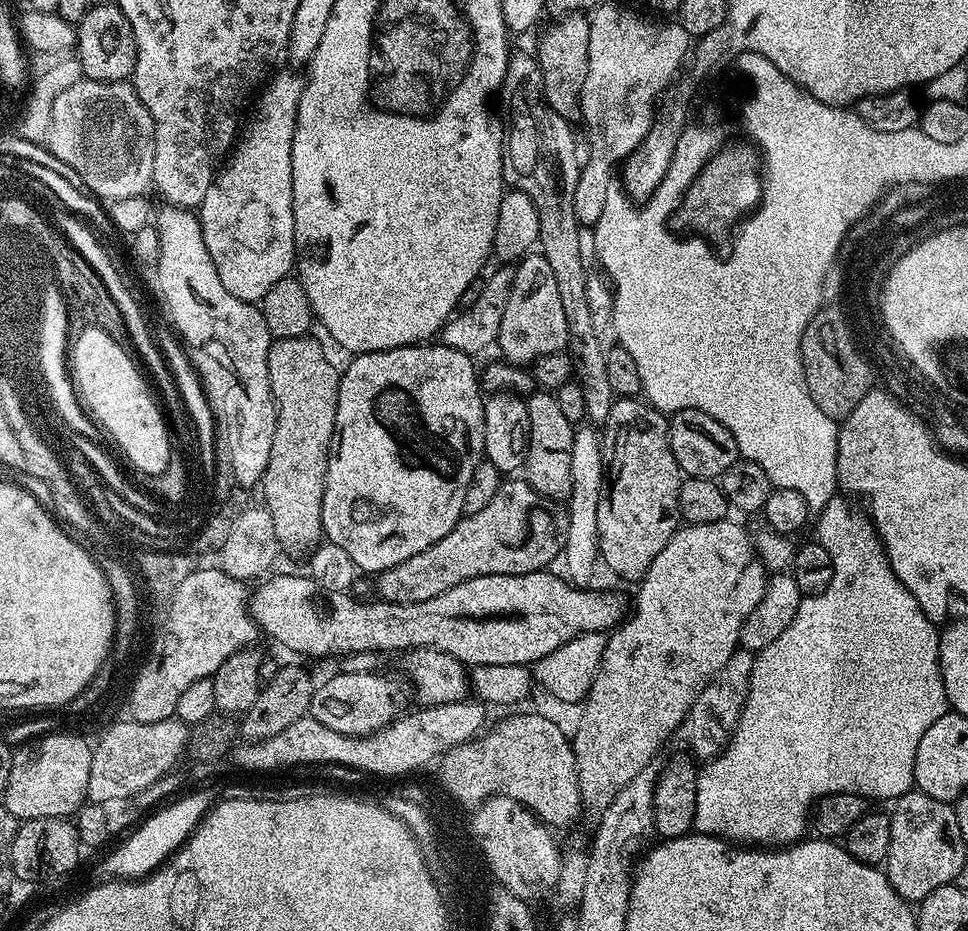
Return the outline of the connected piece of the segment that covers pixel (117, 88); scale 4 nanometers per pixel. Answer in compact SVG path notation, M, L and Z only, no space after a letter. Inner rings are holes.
M81 78L56 98L46 147L79 173L93 197L111 202L145 195L153 187L155 129L131 83Z

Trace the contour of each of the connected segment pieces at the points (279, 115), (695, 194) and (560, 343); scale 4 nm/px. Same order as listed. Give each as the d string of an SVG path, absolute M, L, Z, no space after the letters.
M279 72L267 81L268 89L266 84L259 93L260 101L258 96L255 101L256 113L253 114L248 129L246 124L226 163L212 177L210 190L206 190L206 198L202 198L198 209L202 238L206 242L206 250L210 250L210 258L214 258L214 270L218 270L222 286L226 286L226 290L230 290L234 298L242 298L247 304L263 301L266 290L270 290L274 282L290 275L296 262L290 150L294 146L296 111L304 89L305 77L296 72Z
M725 143L709 158L676 207L674 224L677 229L685 228L688 231L685 233L696 238L724 236L757 207L762 195L762 160L751 143L743 143Z
M529 254L514 268L514 282L506 302L506 314L502 314L502 330L498 330L499 355L509 364L532 366L544 355L565 351L568 337L566 313L562 311L562 297L558 295L558 278L554 278L554 270L550 270L550 262L546 262L543 254Z

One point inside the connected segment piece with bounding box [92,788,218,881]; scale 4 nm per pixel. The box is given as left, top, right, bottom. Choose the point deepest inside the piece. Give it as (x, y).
(148, 846)

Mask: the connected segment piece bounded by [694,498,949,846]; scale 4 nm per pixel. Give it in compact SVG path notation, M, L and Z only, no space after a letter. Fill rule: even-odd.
M833 498L829 504L824 507L815 517L816 520L816 536L815 539L822 545L826 546L826 550L830 550L830 558L832 559L832 577L830 578L830 586L826 586L826 590L822 590L817 596L804 596L798 606L798 614L794 614L794 622L790 622L790 626L786 626L786 631L778 634L778 638L774 638L774 642L770 642L770 646L766 646L761 652L755 653L756 661L754 662L754 670L750 678L750 686L748 687L748 697L744 703L744 714L740 718L739 724L736 725L725 749L718 756L713 756L699 769L696 781L698 782L698 806L694 806L694 828L695 831L704 832L708 836L720 836L724 840L739 842L744 846L787 846L796 843L797 840L805 839L807 828L810 828L810 813L813 811L816 801L821 800L823 796L833 796L836 792L854 792L857 794L869 794L868 792L893 792L893 797L899 798L905 796L910 791L913 791L916 779L914 778L914 754L918 754L918 742L922 742L922 734L926 734L926 730L930 730L930 726L934 726L934 722L938 722L938 718L942 718L944 712L949 711L948 699L946 698L946 690L942 682L942 674L940 673L940 632L937 625L930 619L926 618L926 614L918 606L918 602L914 602L914 594L910 594L910 590L906 590L906 586L902 586L902 582L898 582L898 578L894 574L894 570L890 566L888 556L884 553L884 546L880 543L880 538L876 534L876 527L872 525L871 519L863 511L855 512L850 505L847 504L847 499Z

